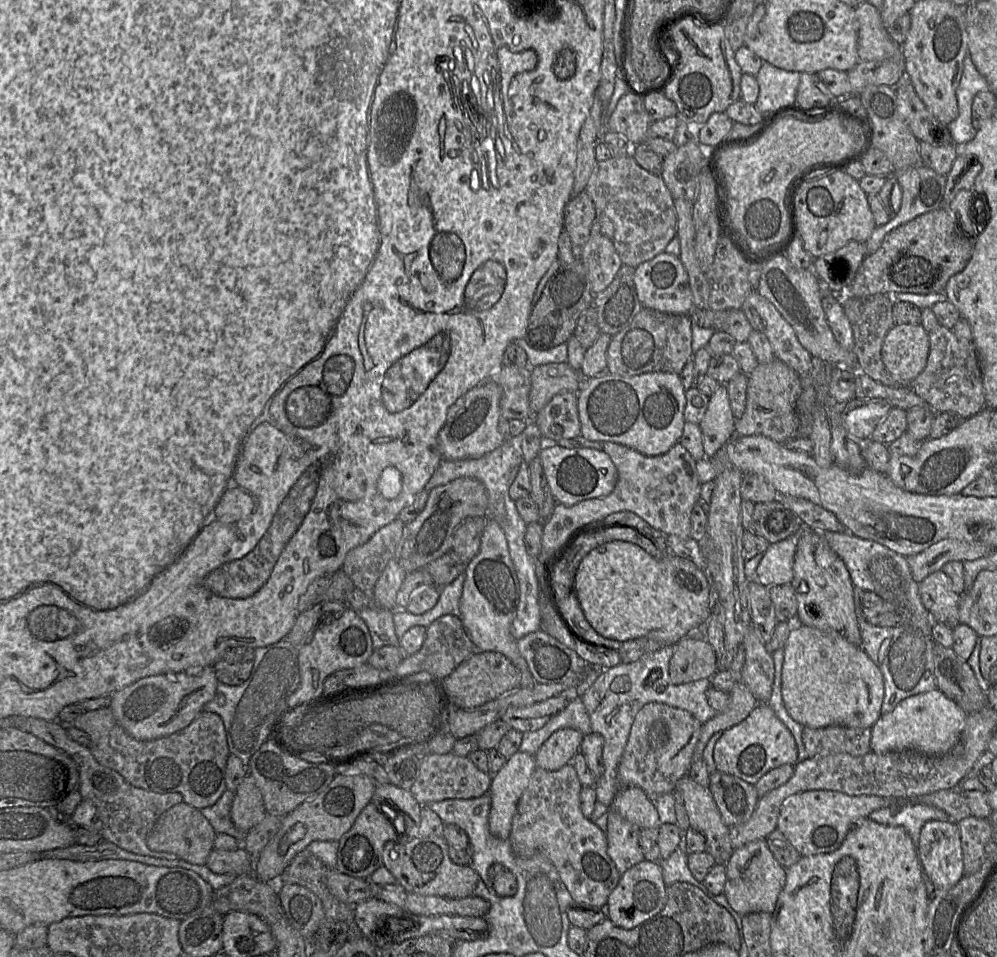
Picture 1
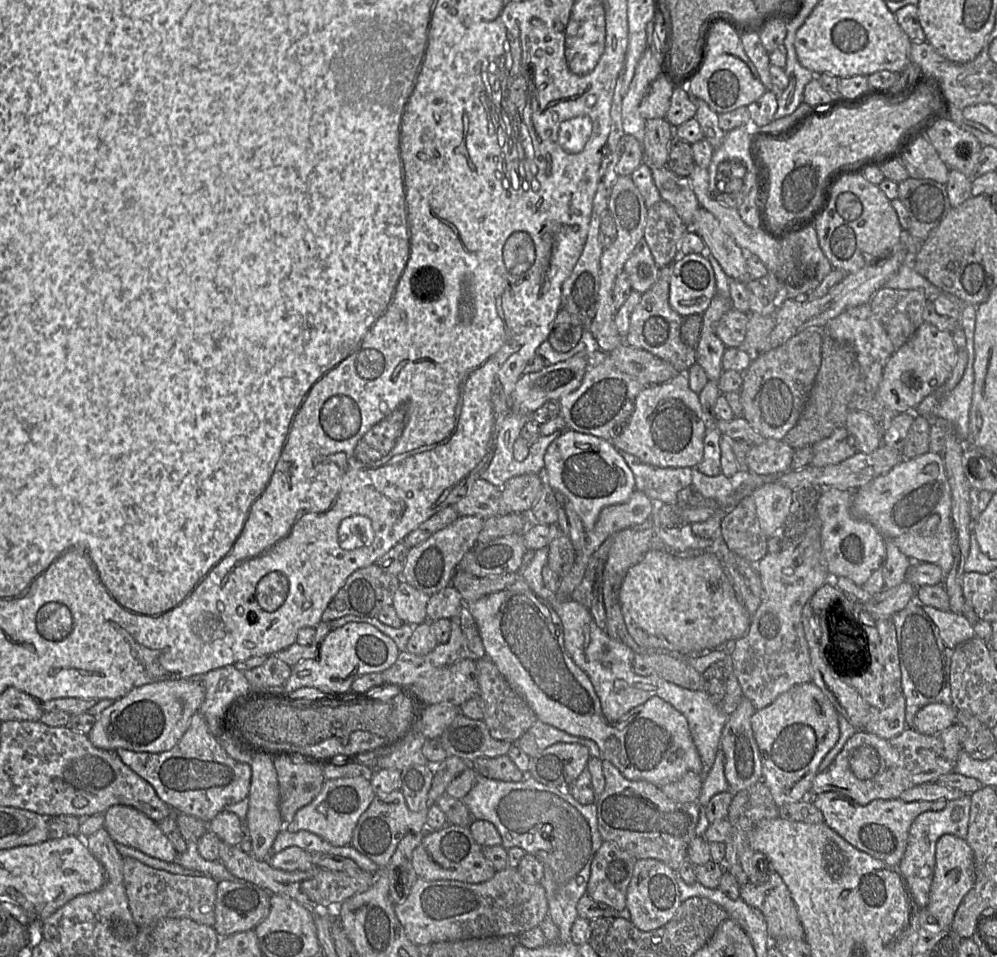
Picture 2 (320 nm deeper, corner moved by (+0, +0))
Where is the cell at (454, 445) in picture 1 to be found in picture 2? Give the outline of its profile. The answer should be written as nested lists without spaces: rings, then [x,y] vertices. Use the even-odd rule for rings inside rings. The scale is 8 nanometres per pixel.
[[[587,351],[553,365],[547,365],[542,370],[531,374],[523,374],[515,385],[511,396],[511,411],[514,414],[528,416],[549,400],[559,400],[575,391],[582,383],[587,368]]]

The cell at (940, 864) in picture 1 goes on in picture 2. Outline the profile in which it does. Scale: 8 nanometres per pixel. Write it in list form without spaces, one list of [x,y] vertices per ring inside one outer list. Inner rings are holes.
[[[943,835],[938,839],[935,858],[935,870],[927,909],[944,930],[951,928],[961,901],[974,885],[975,863],[973,851],[967,841],[954,835]]]

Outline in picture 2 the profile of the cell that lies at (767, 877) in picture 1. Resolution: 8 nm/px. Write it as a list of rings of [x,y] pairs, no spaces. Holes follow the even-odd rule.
[[[812,681],[792,686],[751,718],[762,760],[762,780],[778,807],[807,799],[813,779],[826,754],[837,743],[839,713]]]

